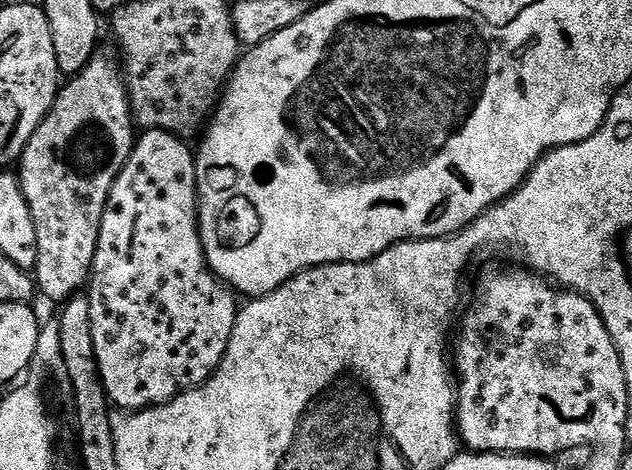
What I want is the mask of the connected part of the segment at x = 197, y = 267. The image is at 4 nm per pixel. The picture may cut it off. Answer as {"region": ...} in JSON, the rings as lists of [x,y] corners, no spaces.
{"region":[[[155,128],[143,131],[137,137],[132,154],[120,170],[116,182],[110,191],[110,197],[104,210],[104,218],[100,226],[98,249],[94,255],[94,265],[90,271],[88,295],[92,306],[92,342],[96,346],[96,358],[100,378],[104,382],[106,397],[115,409],[124,412],[141,412],[143,408],[154,408],[158,404],[166,404],[174,400],[181,392],[199,388],[208,382],[220,366],[224,354],[228,350],[228,342],[234,333],[240,311],[239,297],[229,284],[223,284],[218,275],[211,270],[206,261],[202,235],[198,229],[198,179],[196,178],[196,156],[185,139],[174,136],[170,132],[161,132]]]}

